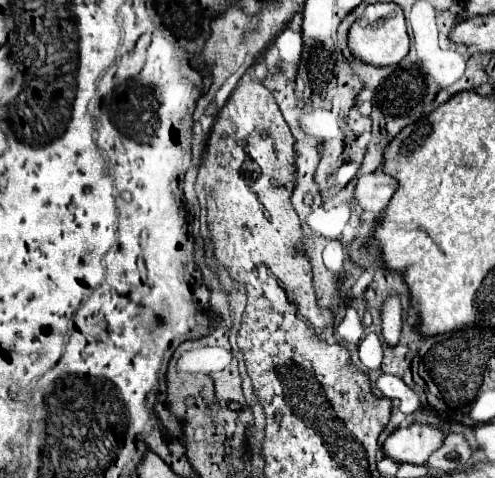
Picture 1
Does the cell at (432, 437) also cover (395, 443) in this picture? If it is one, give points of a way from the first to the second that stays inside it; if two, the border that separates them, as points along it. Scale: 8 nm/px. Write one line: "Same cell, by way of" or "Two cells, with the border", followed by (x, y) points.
Same cell, by way of (409, 443)

